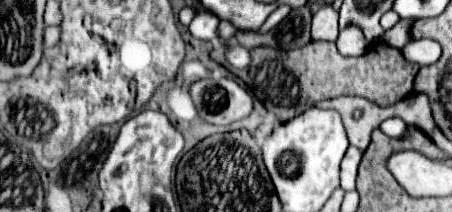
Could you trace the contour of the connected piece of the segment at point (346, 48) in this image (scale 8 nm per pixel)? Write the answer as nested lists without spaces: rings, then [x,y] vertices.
[[[355,25],[346,26],[344,30],[340,30],[336,48],[342,56],[362,56],[368,50],[363,32]]]

